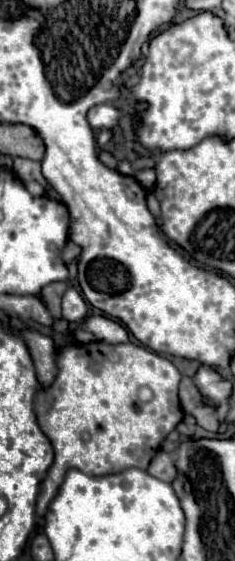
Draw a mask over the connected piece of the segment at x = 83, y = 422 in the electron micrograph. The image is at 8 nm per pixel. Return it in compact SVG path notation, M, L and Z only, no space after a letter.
M100 341L90 345L80 343L80 345L64 347L64 351L58 353L56 381L50 385L48 391L40 391L36 401L38 423L54 449L54 463L48 469L46 479L42 481L36 513L42 517L46 515L46 507L50 505L50 499L58 495L58 487L62 487L62 479L70 469L78 469L94 477L114 475L118 471L126 471L126 467L146 469L150 459L156 455L160 441L184 417L178 401L178 383L180 383L180 373L166 357L160 357L132 343L112 345L112 359L110 359L110 345Z

